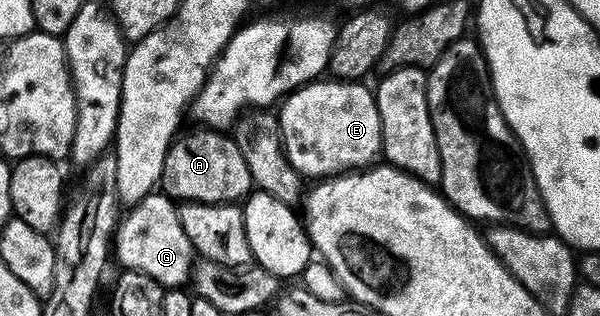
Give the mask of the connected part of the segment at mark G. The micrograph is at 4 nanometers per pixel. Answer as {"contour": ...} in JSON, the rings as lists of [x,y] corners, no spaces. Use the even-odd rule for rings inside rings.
{"contour":[[[154,192],[130,207],[121,221],[125,224],[125,254],[119,264],[127,270],[148,274],[166,289],[188,283],[195,261],[194,246],[189,239],[176,203],[162,192]]]}

